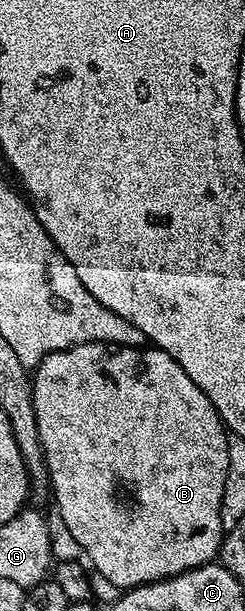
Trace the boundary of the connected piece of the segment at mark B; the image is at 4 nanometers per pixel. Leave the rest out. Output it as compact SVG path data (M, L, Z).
M86 342L68 350L58 350L46 354L39 365L34 367L31 383L32 404L36 410L36 422L39 429L40 444L43 446L43 458L47 462L50 478L50 493L55 496L55 506L59 509L59 518L71 538L87 553L95 570L111 586L134 588L147 586L150 582L164 582L166 578L175 578L186 570L196 570L198 566L214 563L220 557L225 531L221 520L221 504L225 492L225 476L229 472L229 441L220 414L213 408L209 396L185 376L185 368L173 360L163 350L154 348L136 348L133 346L104 345L102 342Z

